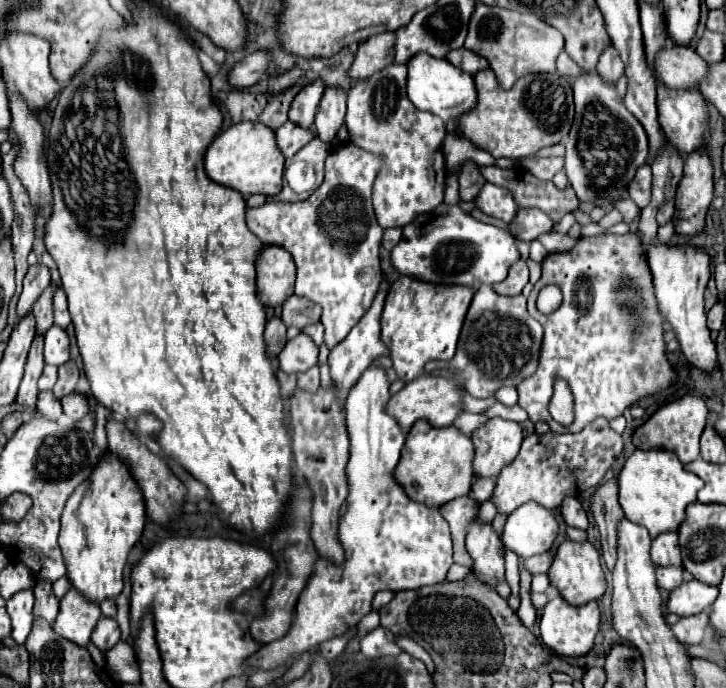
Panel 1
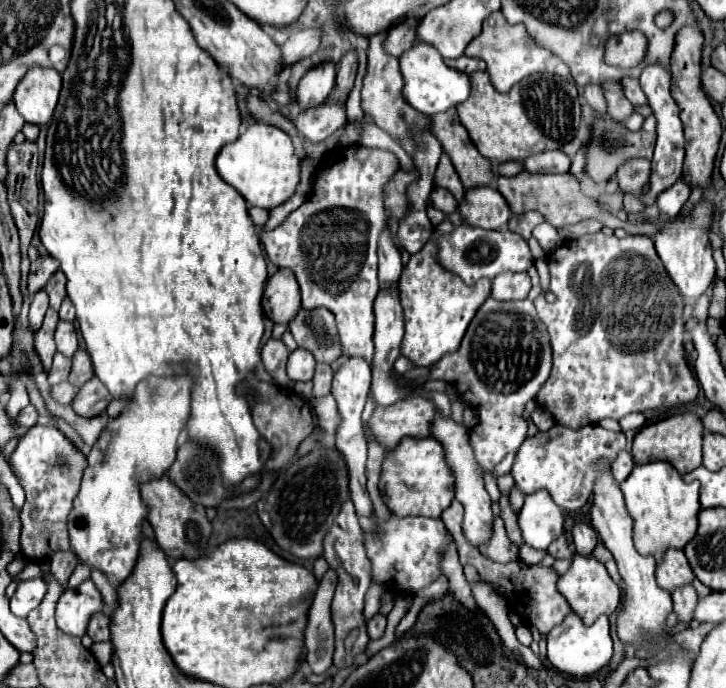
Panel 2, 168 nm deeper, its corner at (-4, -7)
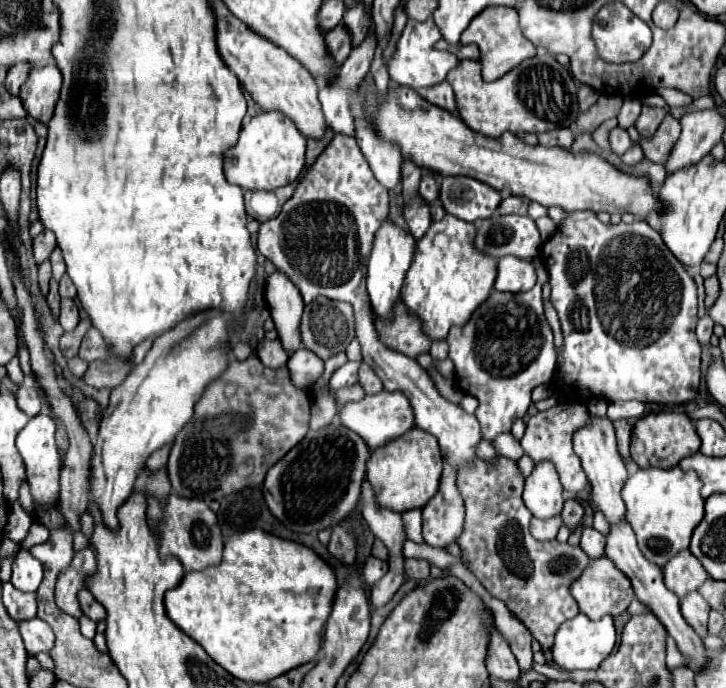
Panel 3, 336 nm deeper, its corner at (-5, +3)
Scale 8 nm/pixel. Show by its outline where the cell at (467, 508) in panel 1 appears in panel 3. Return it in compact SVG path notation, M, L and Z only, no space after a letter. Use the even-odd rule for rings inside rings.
M496 457L496 463L490 465L478 459L478 465L474 465L474 469L462 469L462 473L458 473L456 487L466 505L464 531L462 531L462 537L456 541L462 549L462 559L468 563L470 571L480 579L480 583L488 589L488 593L504 601L506 607L530 629L532 637L540 641L542 649L552 647L558 625L580 613L574 597L570 595L570 581L574 581L582 573L582 569L586 569L590 559L580 547L558 543L556 539L536 541L530 535L528 525L530 525L532 515L522 501L524 479L514 461L504 461L502 457Z

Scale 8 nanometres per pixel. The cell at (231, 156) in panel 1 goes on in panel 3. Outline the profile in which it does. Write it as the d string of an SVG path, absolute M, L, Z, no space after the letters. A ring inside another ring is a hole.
M280 111L260 113L242 127L238 143L226 151L224 173L232 185L242 189L274 191L298 179L300 171L304 169L304 153L306 137L302 137L290 117Z

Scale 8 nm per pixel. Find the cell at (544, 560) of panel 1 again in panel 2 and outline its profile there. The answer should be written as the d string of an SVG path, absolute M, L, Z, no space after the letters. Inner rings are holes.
M559 535L551 545L549 545L549 555L555 555L557 559L565 559L565 557L571 557L571 549L567 545L567 539L565 535Z

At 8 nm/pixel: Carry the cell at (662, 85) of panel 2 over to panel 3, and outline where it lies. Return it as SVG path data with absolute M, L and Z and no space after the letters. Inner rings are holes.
M658 87L656 93L662 95L664 101L666 101L670 107L680 107L680 105L692 103L692 97L688 97L686 93L680 93L678 89L664 89L664 87Z

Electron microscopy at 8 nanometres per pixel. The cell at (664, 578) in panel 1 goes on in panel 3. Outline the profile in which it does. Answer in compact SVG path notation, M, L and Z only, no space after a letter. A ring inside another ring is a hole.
M692 591L692 593L684 595L680 599L680 609L682 609L682 615L684 615L686 623L692 625L700 637L706 637L708 635L706 621L708 621L710 605L702 599L702 595L698 591Z

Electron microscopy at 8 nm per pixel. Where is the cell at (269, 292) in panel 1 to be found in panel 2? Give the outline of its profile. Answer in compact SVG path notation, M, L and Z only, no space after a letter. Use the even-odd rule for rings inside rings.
M279 269L265 287L263 311L273 323L291 323L301 309L297 281L289 269Z

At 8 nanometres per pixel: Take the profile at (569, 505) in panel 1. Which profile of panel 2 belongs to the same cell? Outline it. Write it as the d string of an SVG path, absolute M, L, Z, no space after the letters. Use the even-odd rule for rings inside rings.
M577 523L573 529L573 543L579 555L591 557L595 545L597 545L597 533L589 523Z

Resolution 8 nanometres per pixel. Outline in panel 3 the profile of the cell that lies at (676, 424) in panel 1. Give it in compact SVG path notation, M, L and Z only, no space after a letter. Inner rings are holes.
M650 413L636 421L632 429L630 455L638 463L638 467L676 467L680 459L698 453L700 435L694 427L694 421L686 413Z

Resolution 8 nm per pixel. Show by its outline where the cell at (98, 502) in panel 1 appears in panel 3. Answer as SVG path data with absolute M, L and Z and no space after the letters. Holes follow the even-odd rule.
M198 313L198 317L190 317L190 321L182 321L178 329L172 329L166 335L156 337L144 361L128 373L122 385L112 389L110 405L102 413L98 439L94 443L92 469L90 469L90 491L88 491L90 503L94 503L100 509L102 521L108 529L112 531L118 529L116 513L126 503L126 499L134 493L134 483L138 475L144 471L148 457L154 451L174 443L176 435L192 419L194 403L198 401L206 385L226 369L228 351L218 349L218 345L222 345L226 337L228 337L228 329L226 329L226 319L222 317L222 313Z

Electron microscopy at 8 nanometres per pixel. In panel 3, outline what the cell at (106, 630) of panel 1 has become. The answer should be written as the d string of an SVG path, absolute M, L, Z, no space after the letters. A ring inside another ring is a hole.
M82 589L80 595L78 595L78 599L80 599L80 607L82 607L82 611L84 611L84 615L88 619L92 619L96 623L106 619L106 611L102 609L102 605L94 599L94 595L88 589Z

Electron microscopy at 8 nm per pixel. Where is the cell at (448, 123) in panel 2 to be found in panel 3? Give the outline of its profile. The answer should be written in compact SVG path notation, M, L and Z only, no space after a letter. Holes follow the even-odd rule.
M446 83L446 85L436 85L436 89L418 89L416 91L422 99L426 99L428 103L440 107L440 109L446 109L450 113L456 115L456 97L452 93L452 87Z

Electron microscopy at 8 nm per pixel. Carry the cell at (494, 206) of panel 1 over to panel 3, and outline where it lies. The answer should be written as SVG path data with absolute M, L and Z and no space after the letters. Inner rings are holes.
M442 177L440 201L446 213L474 223L478 219L492 217L502 201L502 195L500 191L494 191L494 187L470 177Z

